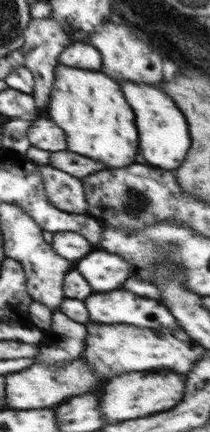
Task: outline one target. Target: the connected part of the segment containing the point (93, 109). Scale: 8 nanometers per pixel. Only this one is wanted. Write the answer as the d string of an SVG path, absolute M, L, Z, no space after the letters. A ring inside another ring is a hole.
M58 64L51 91L49 119L65 131L67 150L105 163L111 169L135 163L139 137L133 109L127 105L121 87L103 72L93 73L88 69Z

